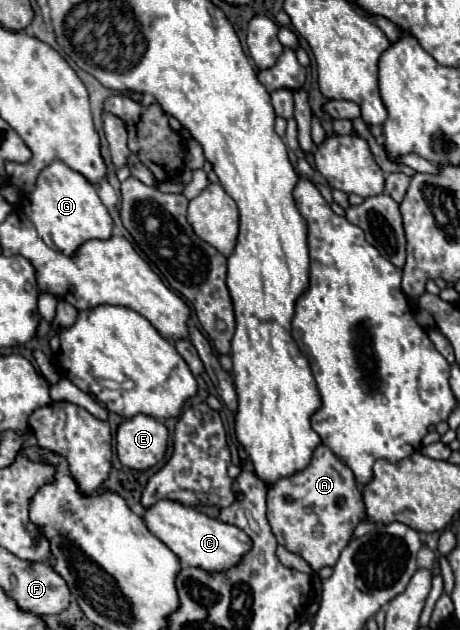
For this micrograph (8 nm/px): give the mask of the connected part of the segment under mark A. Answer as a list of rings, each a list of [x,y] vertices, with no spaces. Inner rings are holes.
[[[320,444],[312,456],[312,462],[302,472],[278,480],[268,488],[268,524],[278,544],[282,544],[292,554],[302,556],[314,572],[324,566],[334,566],[340,552],[352,540],[352,532],[358,522],[366,520],[366,510],[362,502],[362,490],[356,484],[352,470],[338,460],[332,450]],[[314,526],[324,526],[324,536],[316,538],[312,534]]]

